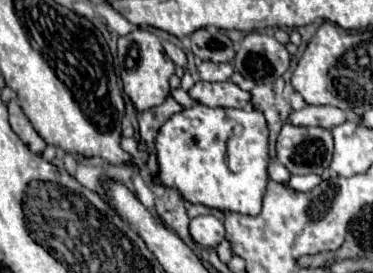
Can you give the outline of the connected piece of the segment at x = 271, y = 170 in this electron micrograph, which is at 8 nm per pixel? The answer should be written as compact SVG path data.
M270 160L270 164L268 164L268 176L270 176L272 180L276 180L276 182L288 182L290 172L288 172L284 166L280 166L280 162Z

